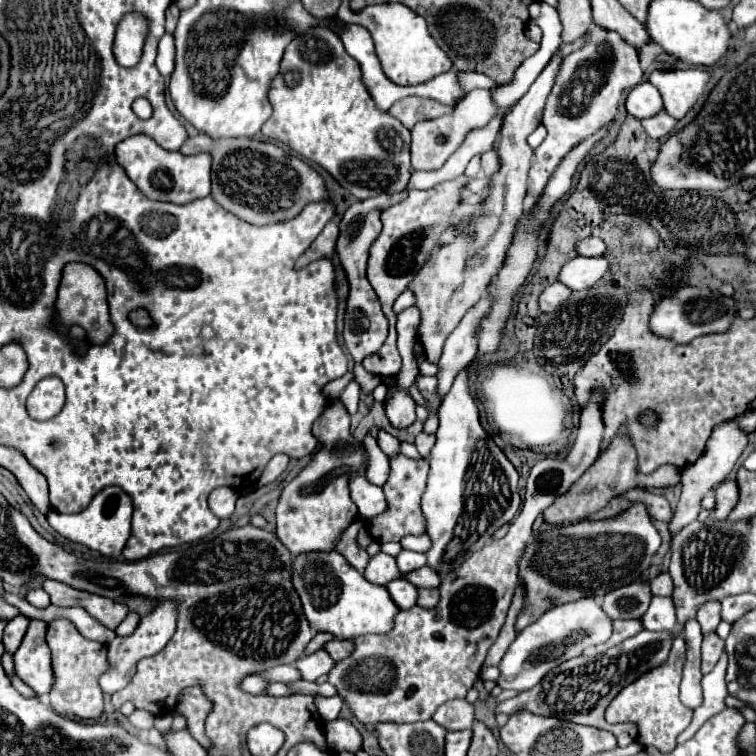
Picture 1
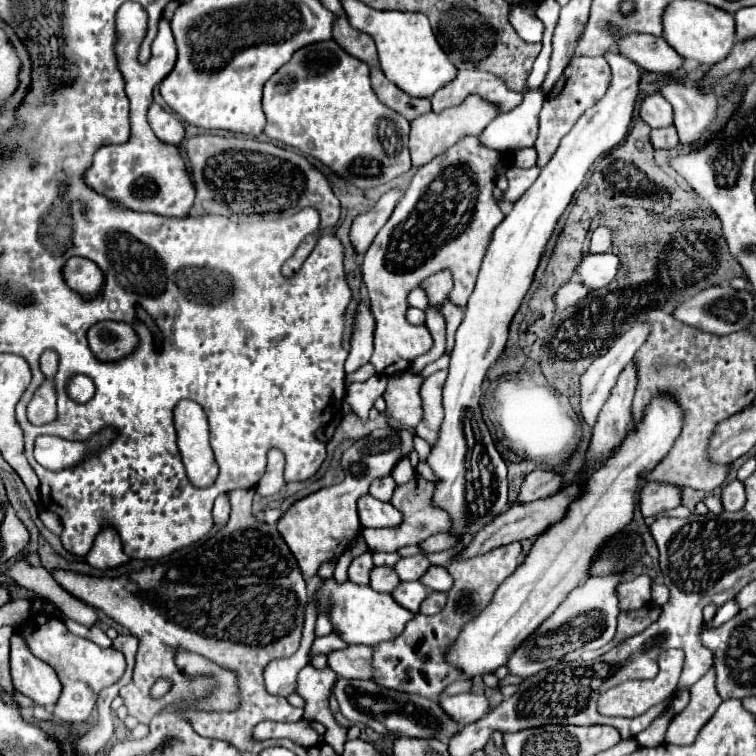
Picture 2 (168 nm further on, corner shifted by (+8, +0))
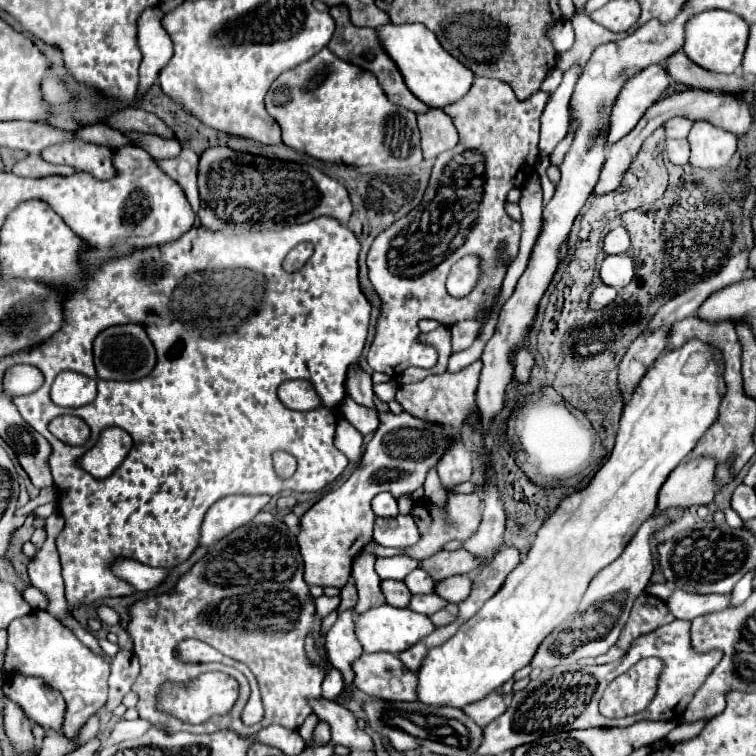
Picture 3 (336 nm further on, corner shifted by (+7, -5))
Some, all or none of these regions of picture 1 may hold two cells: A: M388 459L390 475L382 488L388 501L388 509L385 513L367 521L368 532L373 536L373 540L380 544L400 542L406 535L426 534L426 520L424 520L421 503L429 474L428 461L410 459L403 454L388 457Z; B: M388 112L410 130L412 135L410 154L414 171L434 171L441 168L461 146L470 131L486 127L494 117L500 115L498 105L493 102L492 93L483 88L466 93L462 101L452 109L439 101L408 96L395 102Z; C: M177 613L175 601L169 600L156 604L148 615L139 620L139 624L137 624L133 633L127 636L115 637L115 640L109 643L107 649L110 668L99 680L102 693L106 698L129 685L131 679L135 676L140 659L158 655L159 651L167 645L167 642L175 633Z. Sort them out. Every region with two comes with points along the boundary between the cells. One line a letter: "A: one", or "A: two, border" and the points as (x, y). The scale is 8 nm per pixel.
A: one
B: two, border (451, 109), (451, 112), (446, 115), (426, 118), (417, 122), (410, 130)
C: one

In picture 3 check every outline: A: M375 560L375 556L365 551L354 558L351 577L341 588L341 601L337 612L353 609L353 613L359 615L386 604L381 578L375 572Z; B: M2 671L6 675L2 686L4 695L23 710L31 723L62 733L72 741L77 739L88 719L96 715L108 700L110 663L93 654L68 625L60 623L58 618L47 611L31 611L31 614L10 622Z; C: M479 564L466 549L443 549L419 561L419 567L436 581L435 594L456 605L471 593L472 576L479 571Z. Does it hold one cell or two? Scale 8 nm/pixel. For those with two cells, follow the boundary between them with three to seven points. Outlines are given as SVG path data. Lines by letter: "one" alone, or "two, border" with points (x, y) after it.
A: two, border (351, 577), (354, 578), (357, 594), (353, 609)
B: two, border (6, 676), (37, 676), (60, 694), (65, 706), (61, 732)
C: two, border (471, 576), (468, 573), (459, 573), (449, 575), (436, 582)

